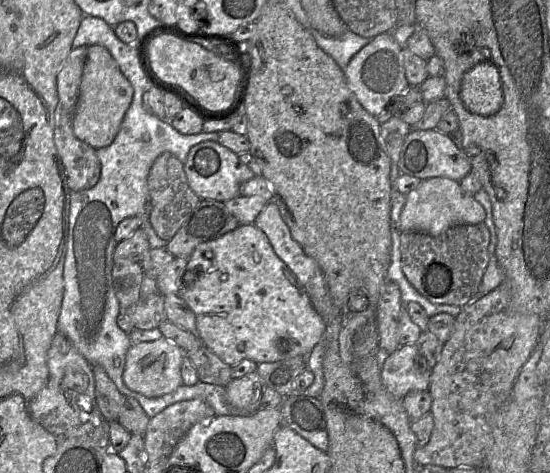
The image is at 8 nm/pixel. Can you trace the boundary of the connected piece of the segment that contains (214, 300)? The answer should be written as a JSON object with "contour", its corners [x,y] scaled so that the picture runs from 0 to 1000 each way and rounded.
{"contour":[[[462,474],[435,476],[429,484],[395,505],[362,516],[342,545],[336,575],[340,573],[358,577],[360,584],[344,605],[335,603],[331,596],[329,611],[322,624],[325,624],[353,660],[356,668],[356,708],[364,715],[369,729],[393,748],[413,772],[425,774],[440,761],[458,761],[471,770],[480,765],[502,765],[542,751],[558,755],[567,736],[576,725],[587,721],[593,687],[571,653],[558,617],[542,596],[525,564],[504,541],[484,495]]]}

